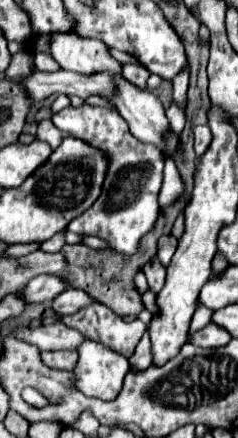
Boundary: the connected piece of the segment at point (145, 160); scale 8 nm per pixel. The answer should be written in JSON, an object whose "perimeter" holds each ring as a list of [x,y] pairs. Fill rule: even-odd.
{"perimeter":[[[83,104],[79,108],[67,106],[65,110],[53,114],[53,124],[61,132],[81,138],[91,146],[101,148],[109,154],[109,170],[101,196],[87,212],[77,216],[67,228],[71,232],[99,236],[107,240],[111,248],[117,252],[135,254],[141,236],[155,226],[159,214],[157,194],[163,182],[163,160],[165,160],[163,152],[157,150],[157,146],[153,144],[137,142],[137,138],[133,138],[133,134],[129,132],[125,120],[115,110],[103,106],[89,106],[89,104]]]}

